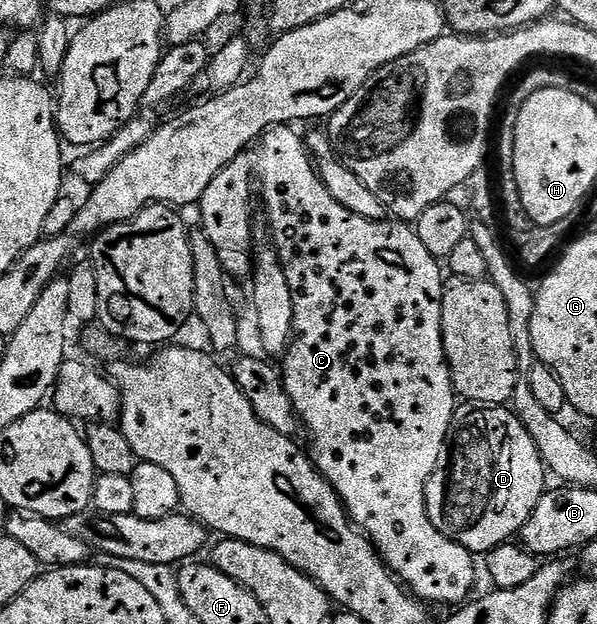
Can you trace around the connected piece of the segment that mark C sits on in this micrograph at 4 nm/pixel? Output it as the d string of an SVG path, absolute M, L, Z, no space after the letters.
M292 124L273 125L265 130L263 136L256 142L255 148L249 152L241 152L238 157L231 159L215 179L203 191L199 202L201 209L201 224L199 229L205 233L212 246L218 251L219 261L230 278L248 278L253 271L253 255L255 252L255 236L253 237L253 176L261 180L261 193L265 196L265 209L269 212L269 225L273 228L272 240L275 248L281 255L285 266L287 283L293 292L293 336L289 338L289 348L283 354L279 368L285 382L285 390L295 407L300 424L309 432L309 441L313 444L311 456L318 471L324 475L326 481L337 492L337 497L345 504L345 512L352 518L353 524L373 542L377 553L385 560L389 569L400 578L414 597L421 598L426 603L438 601L441 605L457 607L470 596L473 584L477 581L477 565L474 554L465 549L459 542L454 541L446 533L440 533L431 523L425 510L425 485L429 477L437 470L443 460L449 439L449 427L453 424L453 415L459 405L459 398L453 392L453 380L449 364L445 358L443 335L441 334L441 291L443 276L438 258L423 247L423 239L419 239L416 228L412 224L400 219L386 219L372 221L363 219L363 215L355 215L355 211L347 211L343 203L339 203L327 191L317 174L315 162L307 148L303 137L296 133Z

